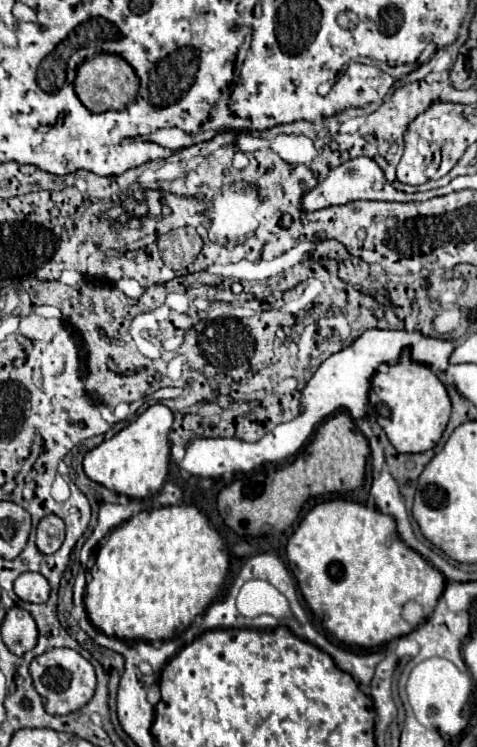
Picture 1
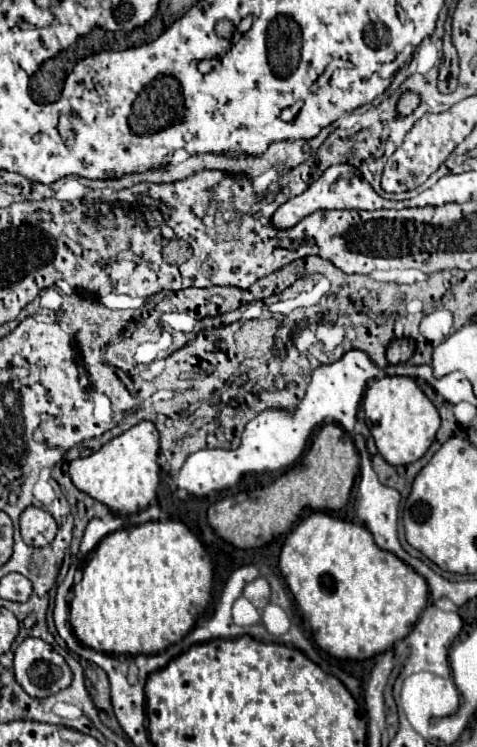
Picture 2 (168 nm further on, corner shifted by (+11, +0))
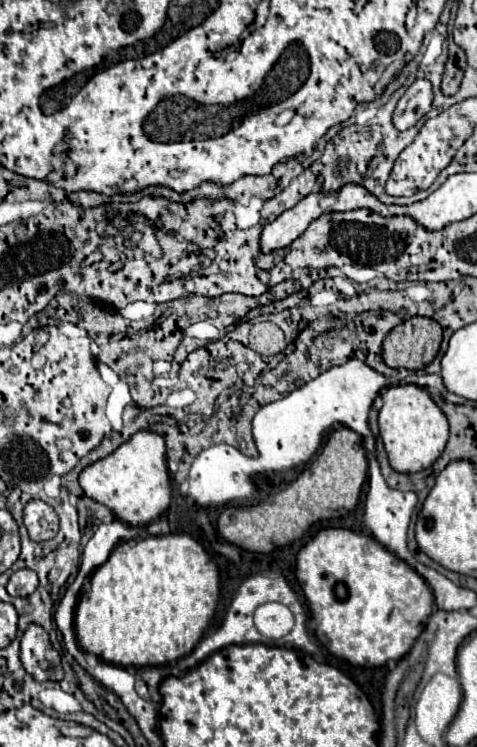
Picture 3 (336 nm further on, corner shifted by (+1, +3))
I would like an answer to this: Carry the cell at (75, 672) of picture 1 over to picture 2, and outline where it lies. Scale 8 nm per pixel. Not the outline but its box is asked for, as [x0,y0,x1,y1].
[13,637,73,697]

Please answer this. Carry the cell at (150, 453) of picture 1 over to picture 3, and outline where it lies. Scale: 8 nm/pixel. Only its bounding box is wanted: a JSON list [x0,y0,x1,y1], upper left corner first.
[79,430,171,526]

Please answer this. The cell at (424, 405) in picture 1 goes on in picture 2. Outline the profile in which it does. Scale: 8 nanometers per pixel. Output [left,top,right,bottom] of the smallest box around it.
[363,377,439,465]

